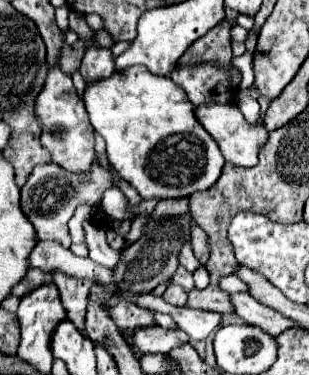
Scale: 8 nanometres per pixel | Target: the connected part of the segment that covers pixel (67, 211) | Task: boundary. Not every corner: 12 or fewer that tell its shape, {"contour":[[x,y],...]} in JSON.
{"contour":[[94,162],[92,180],[56,164],[36,166],[22,210],[40,240],[70,246],[68,220],[112,184]]}

